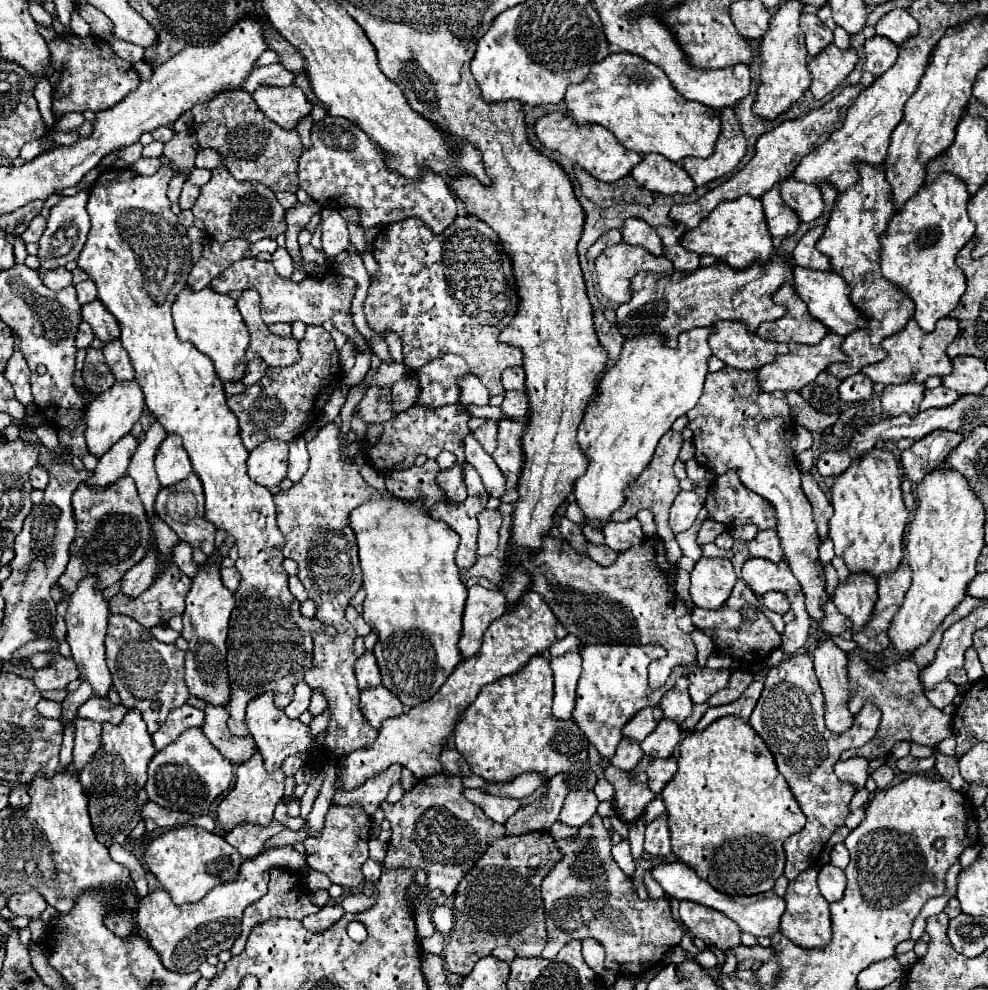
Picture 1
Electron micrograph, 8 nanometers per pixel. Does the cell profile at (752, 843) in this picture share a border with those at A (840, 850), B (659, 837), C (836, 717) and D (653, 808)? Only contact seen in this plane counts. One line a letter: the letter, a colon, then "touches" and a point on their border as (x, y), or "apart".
A: apart
B: touches (669, 832)
C: apart
D: touches (663, 802)

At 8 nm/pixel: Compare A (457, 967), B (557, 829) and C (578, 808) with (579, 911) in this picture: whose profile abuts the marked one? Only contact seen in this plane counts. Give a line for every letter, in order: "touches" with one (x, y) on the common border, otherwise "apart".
A: touches (541, 894)
B: touches (568, 837)
C: touches (587, 820)

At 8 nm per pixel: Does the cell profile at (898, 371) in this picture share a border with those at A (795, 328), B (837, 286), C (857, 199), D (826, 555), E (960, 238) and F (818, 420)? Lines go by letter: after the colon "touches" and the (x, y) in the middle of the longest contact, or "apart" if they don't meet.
A: apart
B: apart
C: touches (883, 346)
D: apart
E: touches (934, 327)
F: apart

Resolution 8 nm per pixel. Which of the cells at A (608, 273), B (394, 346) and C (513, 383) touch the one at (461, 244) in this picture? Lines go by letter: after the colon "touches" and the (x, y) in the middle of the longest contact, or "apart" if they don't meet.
A: apart
B: touches (400, 340)
C: touches (503, 371)

